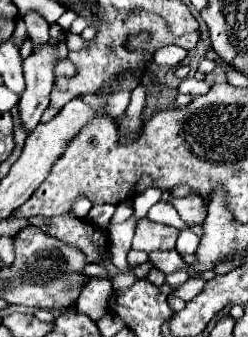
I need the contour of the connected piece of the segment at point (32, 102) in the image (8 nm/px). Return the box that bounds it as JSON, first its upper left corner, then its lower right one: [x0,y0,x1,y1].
[18,41,68,131]

